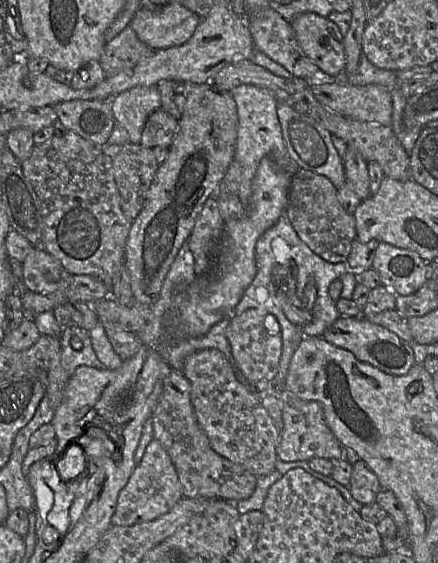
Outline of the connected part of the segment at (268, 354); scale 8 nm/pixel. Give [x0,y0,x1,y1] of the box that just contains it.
[226,309,283,382]

